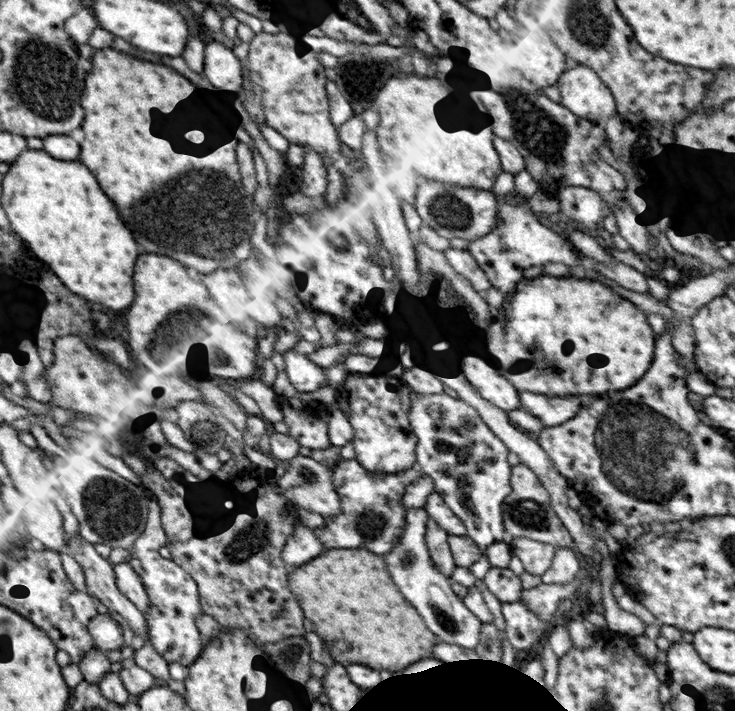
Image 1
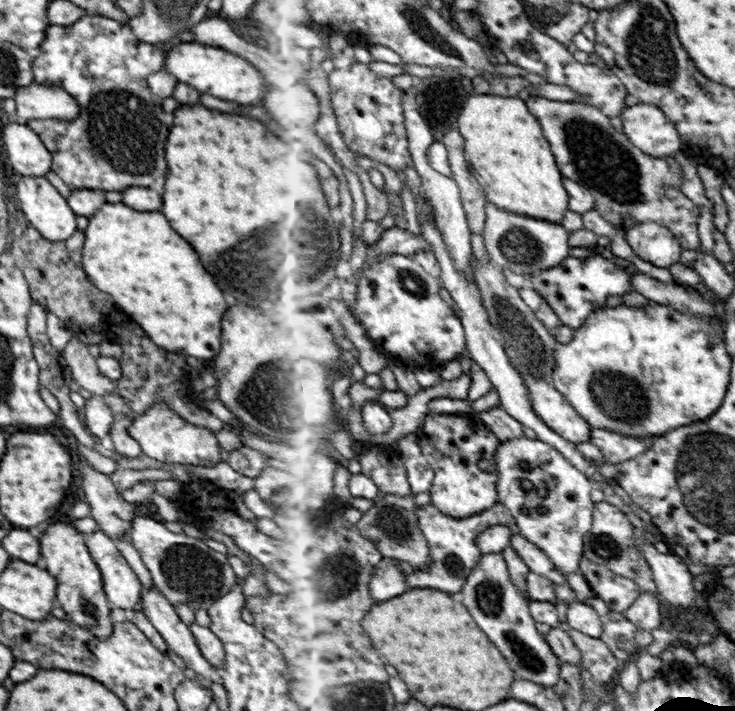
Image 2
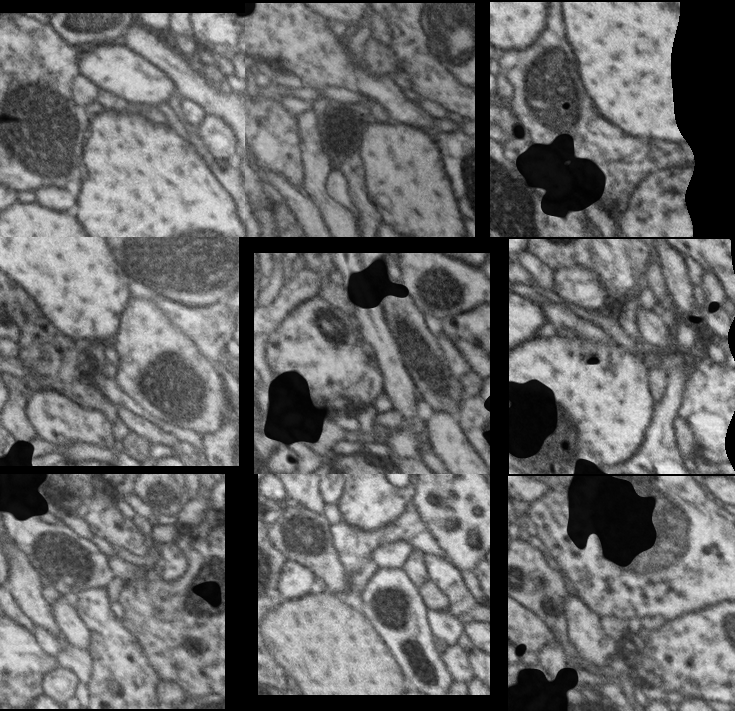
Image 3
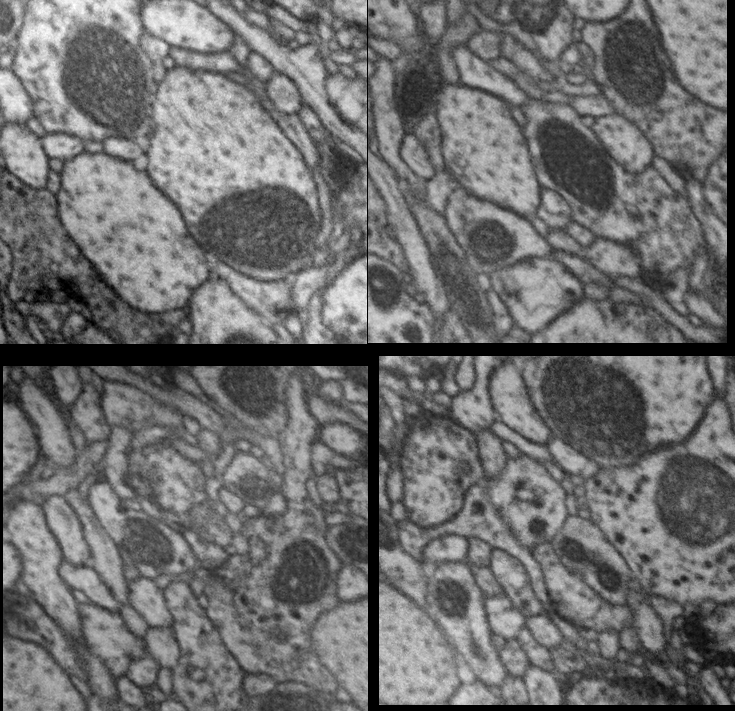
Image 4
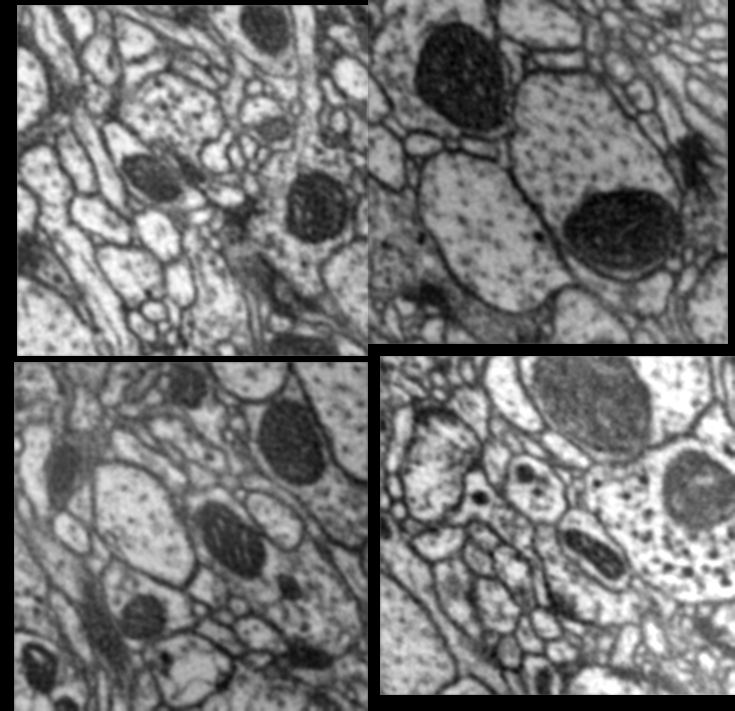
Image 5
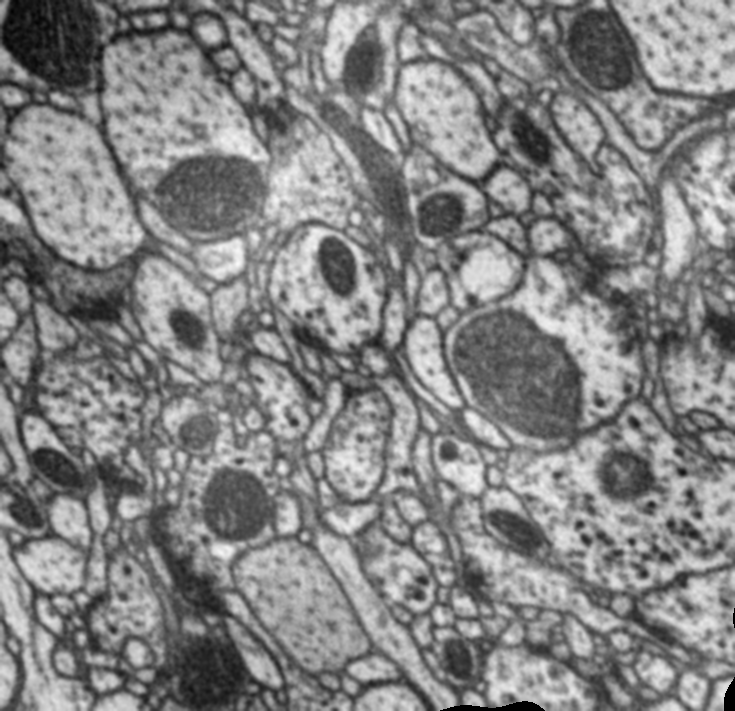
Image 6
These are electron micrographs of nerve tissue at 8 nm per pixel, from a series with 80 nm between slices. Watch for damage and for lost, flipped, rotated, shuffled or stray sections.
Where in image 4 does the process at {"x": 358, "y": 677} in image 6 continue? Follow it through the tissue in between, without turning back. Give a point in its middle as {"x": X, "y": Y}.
{"x": 474, "y": 696}

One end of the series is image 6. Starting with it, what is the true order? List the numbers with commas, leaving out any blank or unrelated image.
6, 5, 4, 3, 2, 1

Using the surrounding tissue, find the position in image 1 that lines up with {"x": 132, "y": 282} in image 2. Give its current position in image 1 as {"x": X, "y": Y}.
{"x": 45, "y": 229}

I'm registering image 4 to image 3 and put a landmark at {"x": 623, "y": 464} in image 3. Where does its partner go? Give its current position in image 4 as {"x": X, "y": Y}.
{"x": 682, "y": 440}

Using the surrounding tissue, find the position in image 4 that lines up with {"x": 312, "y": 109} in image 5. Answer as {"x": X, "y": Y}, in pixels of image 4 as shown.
{"x": 298, "y": 470}

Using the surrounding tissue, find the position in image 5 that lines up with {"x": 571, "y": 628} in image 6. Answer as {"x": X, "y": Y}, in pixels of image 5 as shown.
{"x": 654, "y": 647}

